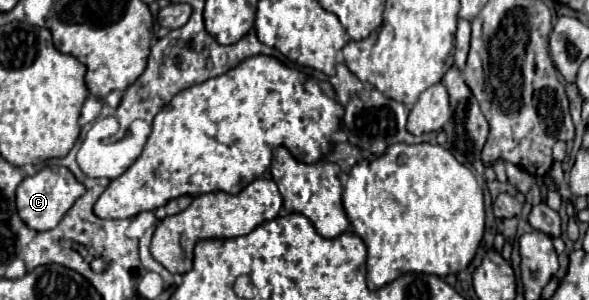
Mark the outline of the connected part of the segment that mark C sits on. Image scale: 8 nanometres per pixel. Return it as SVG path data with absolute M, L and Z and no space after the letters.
M60 165L54 167L44 167L42 171L38 171L32 177L26 177L18 189L16 189L16 209L20 219L32 229L32 231L48 231L54 229L62 217L66 215L66 211L74 205L74 201L78 197L84 195L84 185L78 183L74 179L74 175Z

